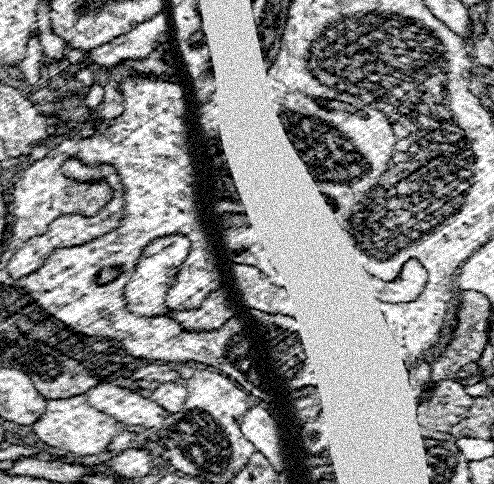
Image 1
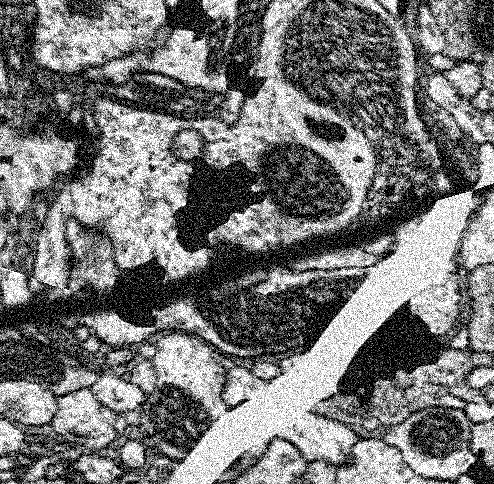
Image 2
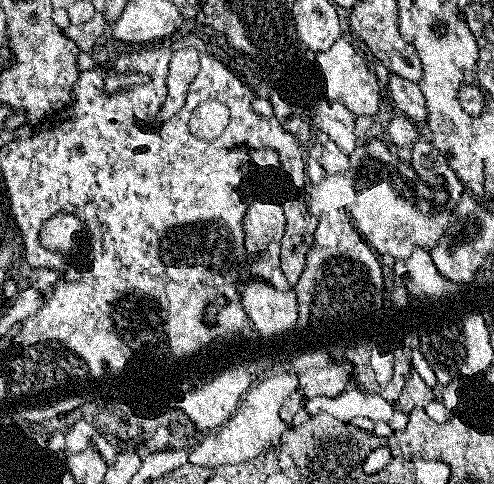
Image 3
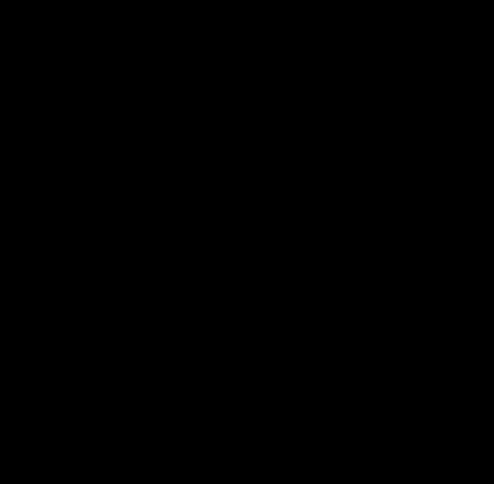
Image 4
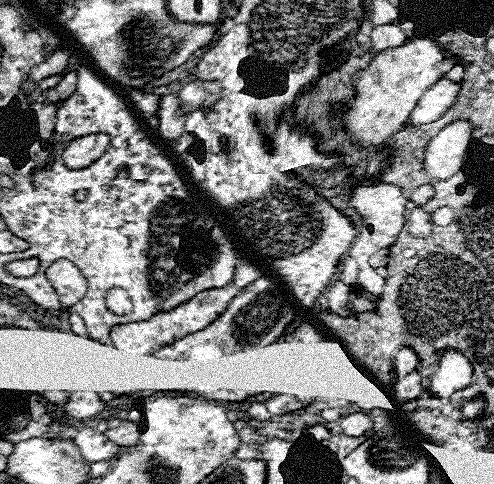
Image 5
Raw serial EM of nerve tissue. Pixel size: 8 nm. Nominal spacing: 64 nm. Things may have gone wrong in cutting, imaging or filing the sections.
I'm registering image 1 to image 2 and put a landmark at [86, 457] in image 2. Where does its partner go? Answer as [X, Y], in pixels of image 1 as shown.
[67, 460]

